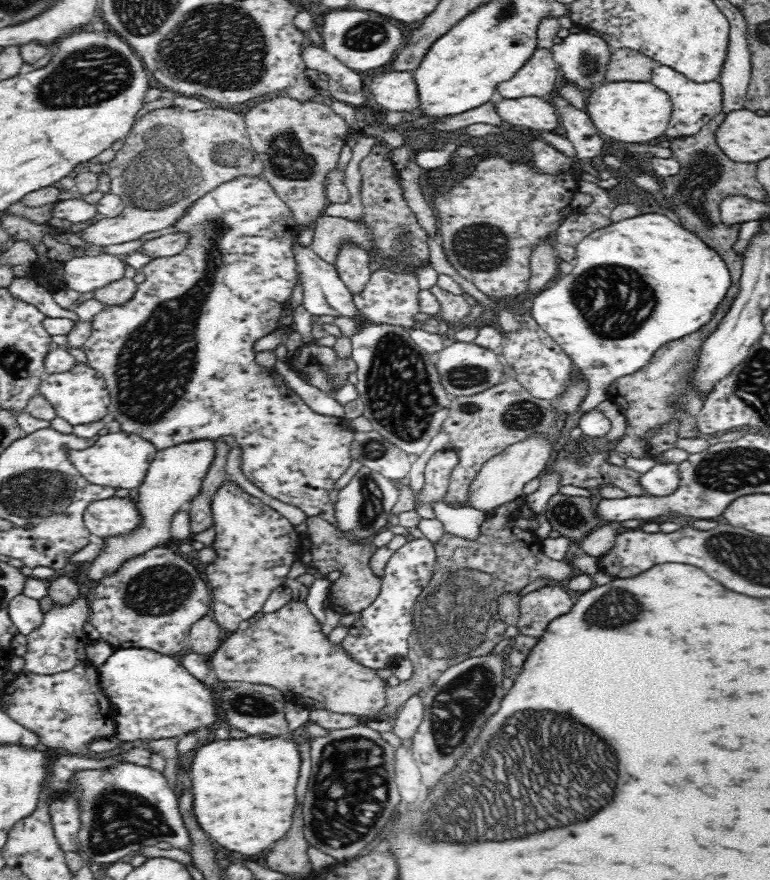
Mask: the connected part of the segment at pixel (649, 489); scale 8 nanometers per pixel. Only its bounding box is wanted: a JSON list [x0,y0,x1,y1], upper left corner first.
[639,463,680,496]

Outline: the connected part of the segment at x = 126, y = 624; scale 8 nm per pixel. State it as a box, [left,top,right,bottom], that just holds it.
[89,546,212,655]

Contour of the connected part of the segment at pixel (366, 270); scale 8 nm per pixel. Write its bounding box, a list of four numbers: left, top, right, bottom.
[335,243,370,293]

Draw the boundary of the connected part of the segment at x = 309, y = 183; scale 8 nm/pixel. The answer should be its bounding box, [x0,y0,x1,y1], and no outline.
[242,95,349,228]

